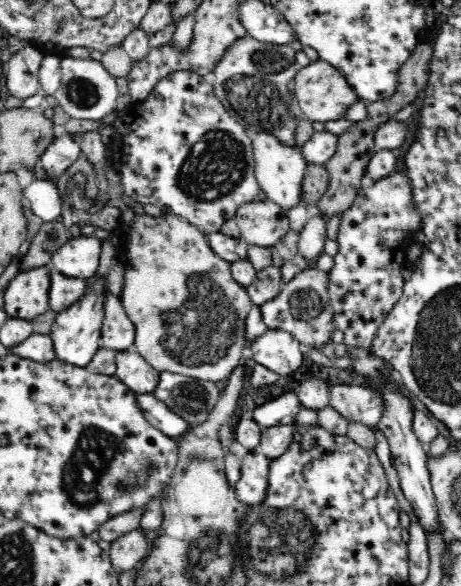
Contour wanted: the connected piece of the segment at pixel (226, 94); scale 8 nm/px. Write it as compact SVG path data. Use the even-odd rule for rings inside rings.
M246 34L244 38L235 40L222 55L214 67L216 76L213 89L218 100L222 101L227 111L247 132L263 132L276 136L282 144L294 147L296 144L296 117L307 119L297 104L292 92L292 80L302 68L294 57L296 51L288 45L277 45L260 42Z

